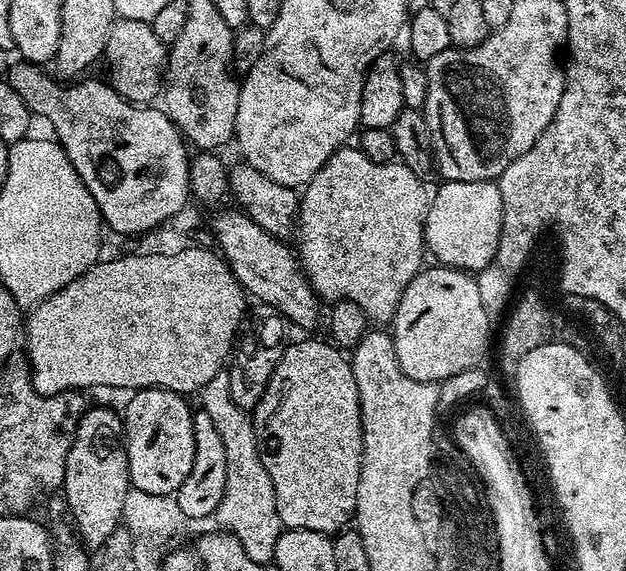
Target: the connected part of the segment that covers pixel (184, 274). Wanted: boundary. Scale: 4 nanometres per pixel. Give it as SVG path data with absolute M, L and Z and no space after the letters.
M190 245L182 252L172 253L170 256L139 257L125 253L121 255L122 259L106 258L94 263L91 269L75 277L71 285L63 285L63 289L51 293L51 297L47 297L28 312L23 323L23 347L26 347L24 350L27 352L29 369L33 376L33 388L40 395L58 395L64 391L86 389L85 387L162 387L186 397L192 396L192 391L193 394L200 392L201 388L207 385L207 381L211 381L211 377L215 377L215 373L219 373L226 366L225 358L233 347L233 338L236 337L237 326L245 315L247 302L241 282L229 270L224 258L216 250L213 251L204 251L197 245Z

